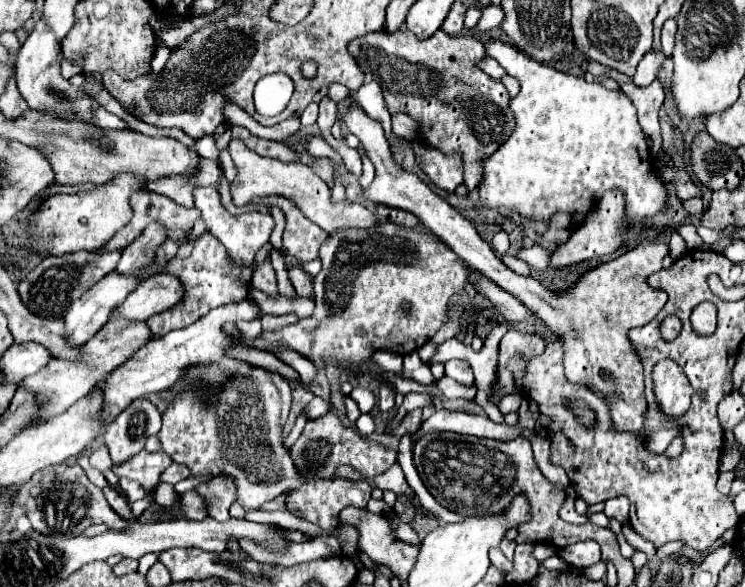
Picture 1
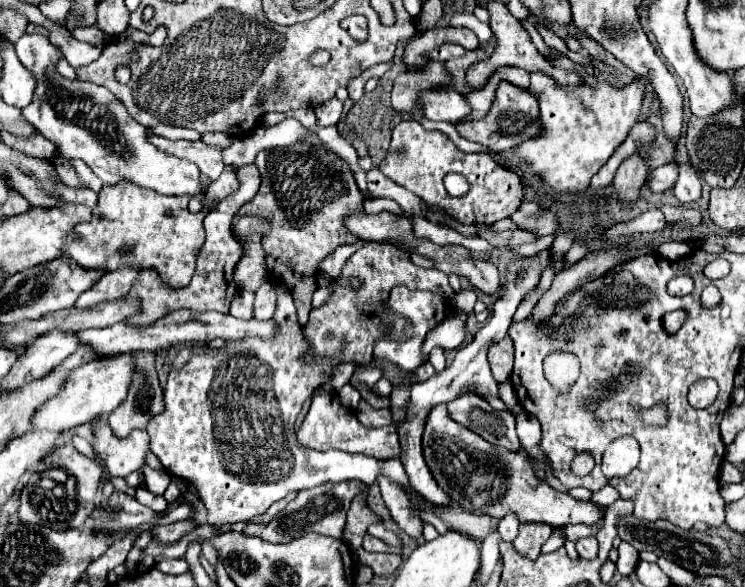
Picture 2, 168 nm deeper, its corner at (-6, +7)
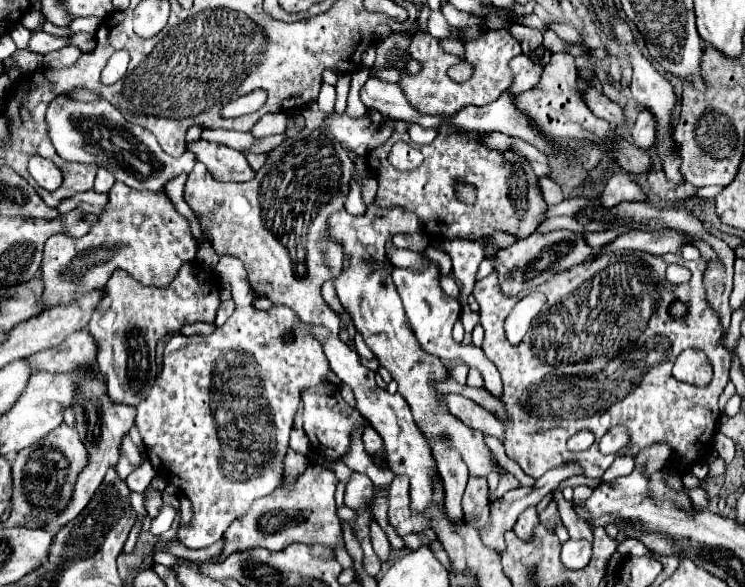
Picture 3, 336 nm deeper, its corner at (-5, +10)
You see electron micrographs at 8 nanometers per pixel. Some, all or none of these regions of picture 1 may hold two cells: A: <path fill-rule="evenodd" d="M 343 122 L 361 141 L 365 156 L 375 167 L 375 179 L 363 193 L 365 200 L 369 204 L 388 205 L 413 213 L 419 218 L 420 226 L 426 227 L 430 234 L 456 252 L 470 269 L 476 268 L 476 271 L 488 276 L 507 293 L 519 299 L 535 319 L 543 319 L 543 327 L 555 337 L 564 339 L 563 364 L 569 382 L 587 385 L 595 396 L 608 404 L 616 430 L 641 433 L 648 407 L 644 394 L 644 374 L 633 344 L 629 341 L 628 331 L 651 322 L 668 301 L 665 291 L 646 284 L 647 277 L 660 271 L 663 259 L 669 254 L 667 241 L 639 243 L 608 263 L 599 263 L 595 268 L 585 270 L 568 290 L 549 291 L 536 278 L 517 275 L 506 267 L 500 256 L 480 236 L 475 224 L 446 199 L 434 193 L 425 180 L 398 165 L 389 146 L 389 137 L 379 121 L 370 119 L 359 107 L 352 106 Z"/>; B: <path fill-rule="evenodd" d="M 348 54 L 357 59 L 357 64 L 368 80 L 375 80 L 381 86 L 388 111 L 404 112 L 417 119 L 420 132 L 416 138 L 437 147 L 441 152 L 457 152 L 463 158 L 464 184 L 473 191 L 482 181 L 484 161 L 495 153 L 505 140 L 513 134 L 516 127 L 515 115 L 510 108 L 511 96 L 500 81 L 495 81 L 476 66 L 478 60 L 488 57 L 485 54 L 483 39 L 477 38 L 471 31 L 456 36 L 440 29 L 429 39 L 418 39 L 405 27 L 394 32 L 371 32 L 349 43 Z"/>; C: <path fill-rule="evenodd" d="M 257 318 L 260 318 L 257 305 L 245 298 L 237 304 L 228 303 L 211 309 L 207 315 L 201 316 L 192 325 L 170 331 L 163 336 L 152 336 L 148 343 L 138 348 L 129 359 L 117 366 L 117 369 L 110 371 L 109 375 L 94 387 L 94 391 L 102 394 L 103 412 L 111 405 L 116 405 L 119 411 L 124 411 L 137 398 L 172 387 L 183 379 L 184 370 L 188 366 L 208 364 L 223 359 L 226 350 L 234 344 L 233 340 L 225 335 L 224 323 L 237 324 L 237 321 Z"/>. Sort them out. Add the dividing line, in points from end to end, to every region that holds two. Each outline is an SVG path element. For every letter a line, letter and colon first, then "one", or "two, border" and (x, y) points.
A: one
B: one
C: one

